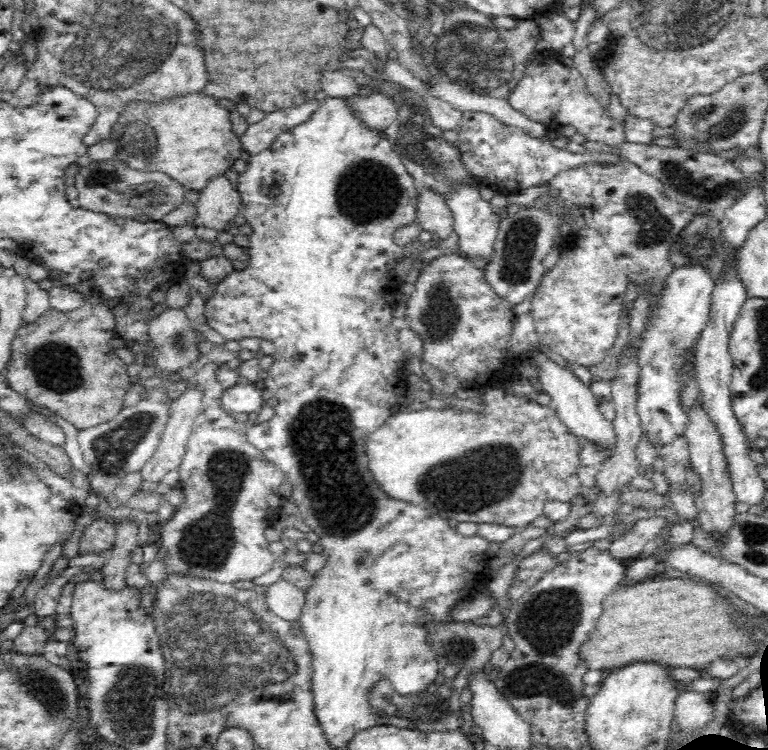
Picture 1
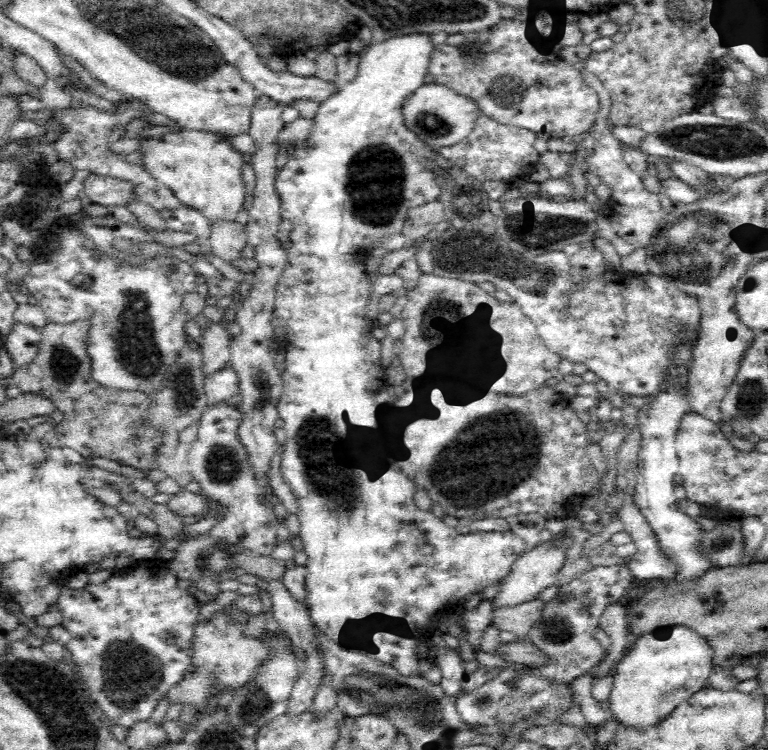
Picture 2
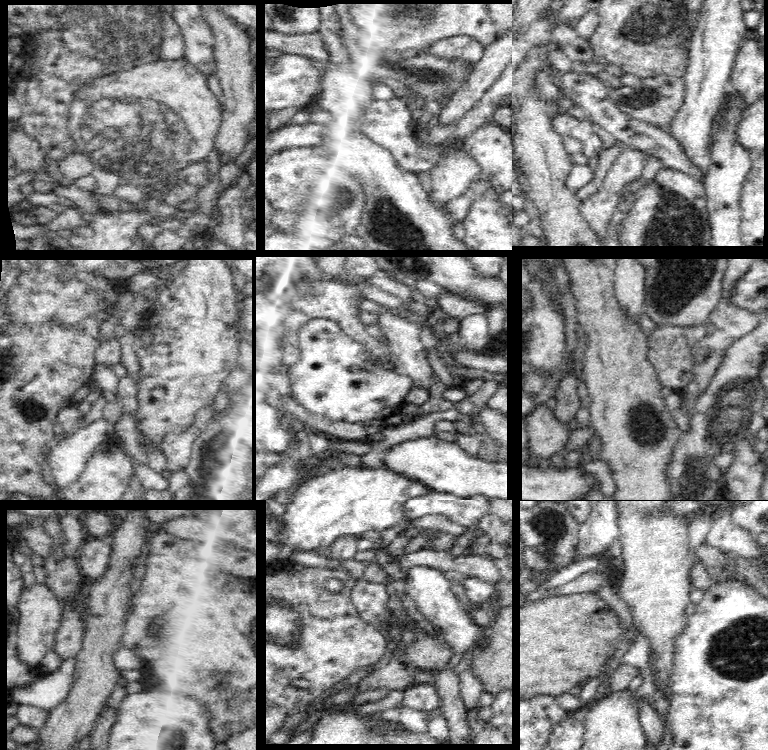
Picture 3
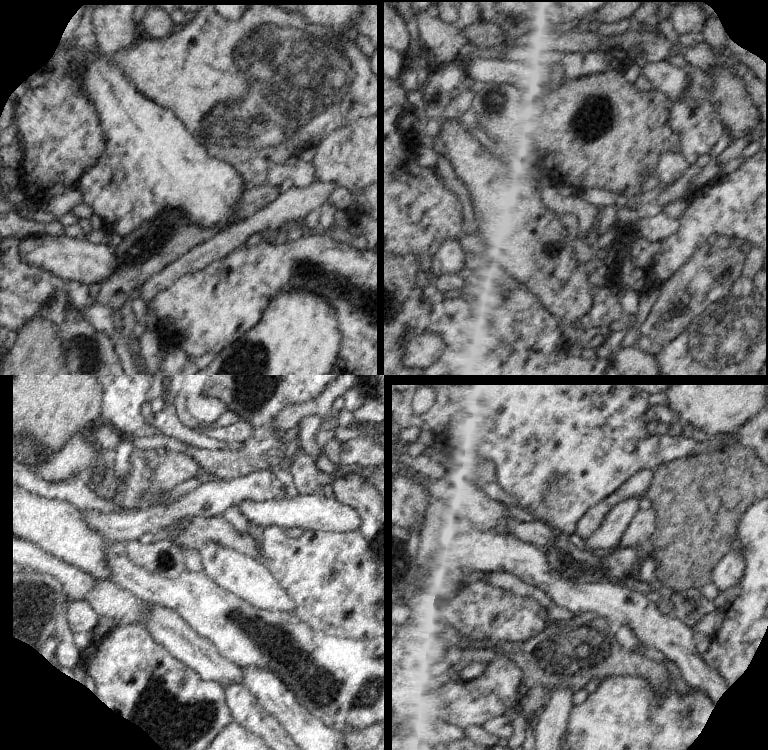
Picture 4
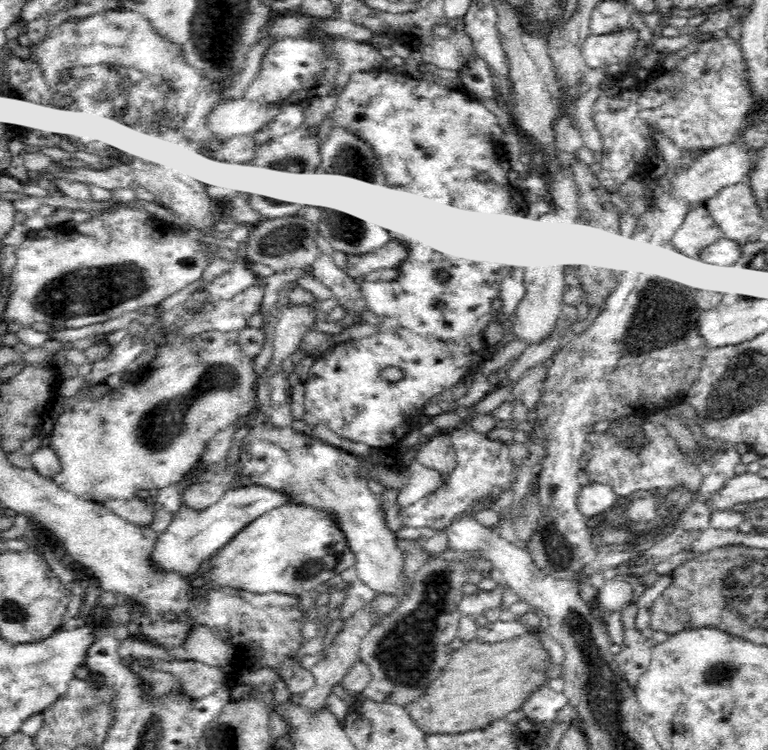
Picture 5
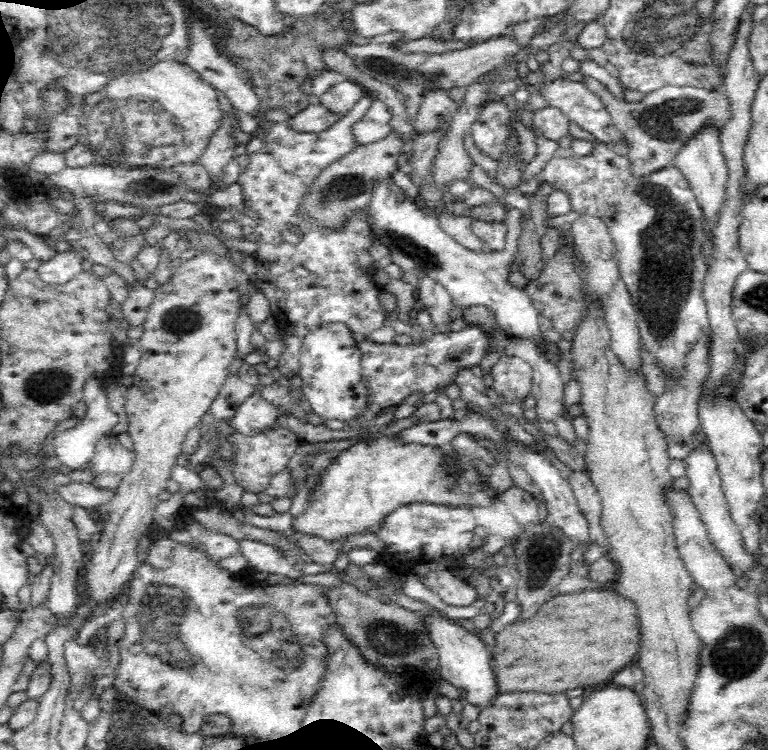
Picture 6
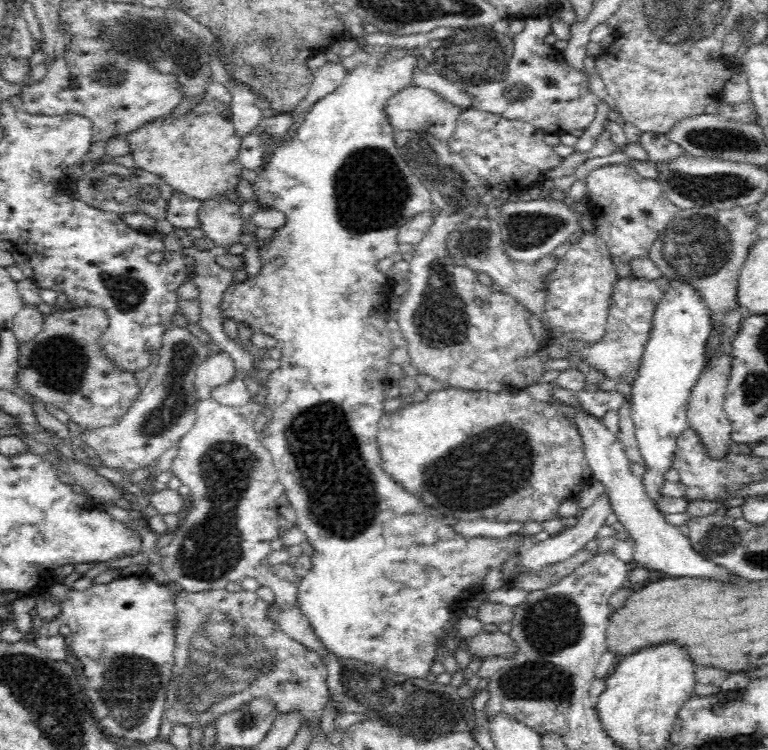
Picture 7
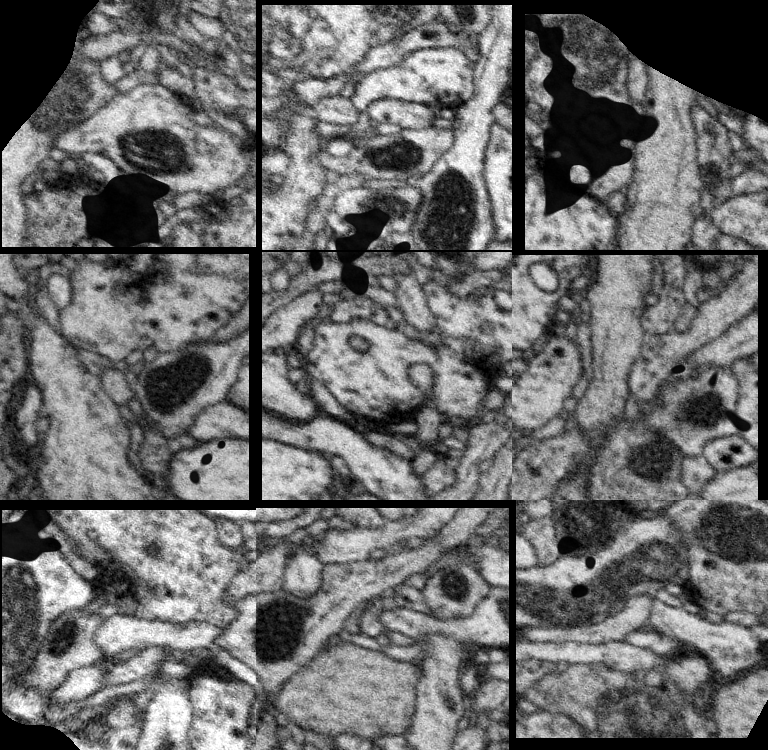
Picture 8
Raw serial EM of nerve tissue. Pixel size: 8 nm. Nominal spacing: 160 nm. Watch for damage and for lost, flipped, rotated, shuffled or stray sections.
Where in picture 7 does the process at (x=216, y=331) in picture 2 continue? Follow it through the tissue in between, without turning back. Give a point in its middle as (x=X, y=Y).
(x=219, y=370)

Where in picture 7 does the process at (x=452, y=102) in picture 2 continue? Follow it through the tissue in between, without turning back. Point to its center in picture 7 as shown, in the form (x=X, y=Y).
(x=413, y=108)

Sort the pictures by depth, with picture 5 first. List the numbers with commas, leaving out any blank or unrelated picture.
5, 8, 3, 6, 4, 1, 7, 2

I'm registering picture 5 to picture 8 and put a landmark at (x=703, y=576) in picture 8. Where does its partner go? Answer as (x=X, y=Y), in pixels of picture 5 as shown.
(x=759, y=430)

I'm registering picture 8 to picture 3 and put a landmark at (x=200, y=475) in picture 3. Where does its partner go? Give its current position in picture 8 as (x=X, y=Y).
(x=178, y=368)

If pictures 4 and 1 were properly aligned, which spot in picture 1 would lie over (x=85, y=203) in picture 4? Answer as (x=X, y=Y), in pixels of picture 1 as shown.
(x=430, y=715)

